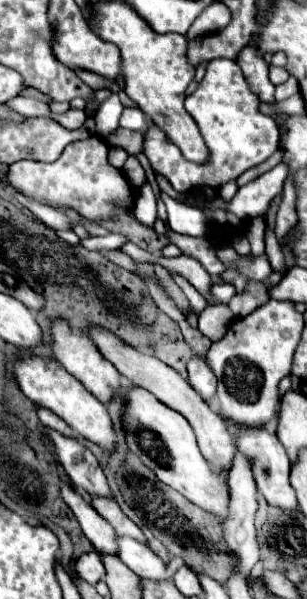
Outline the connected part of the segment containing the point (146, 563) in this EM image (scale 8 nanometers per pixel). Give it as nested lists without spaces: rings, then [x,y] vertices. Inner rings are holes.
[[[120,536],[118,546],[120,546],[120,560],[140,578],[148,578],[154,582],[172,580],[166,564],[148,546],[140,546],[140,542],[136,542],[134,538],[120,538]]]

